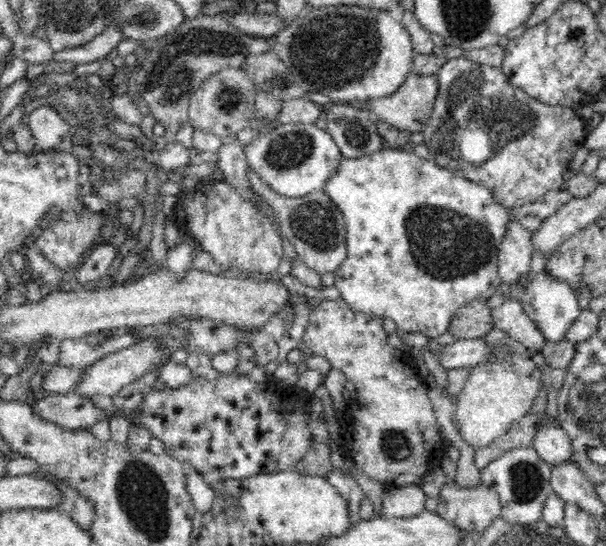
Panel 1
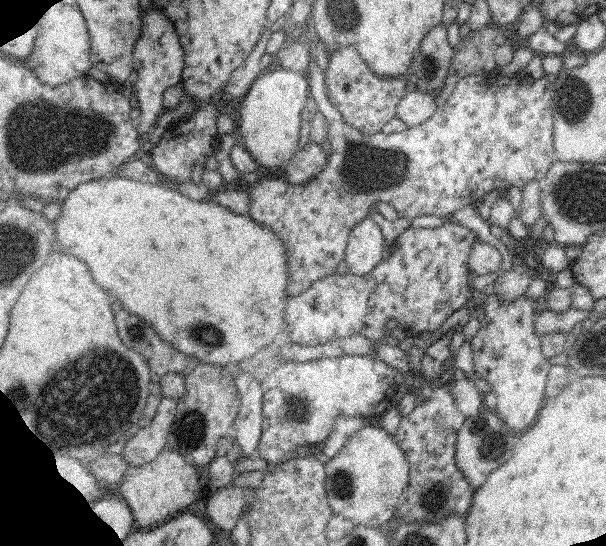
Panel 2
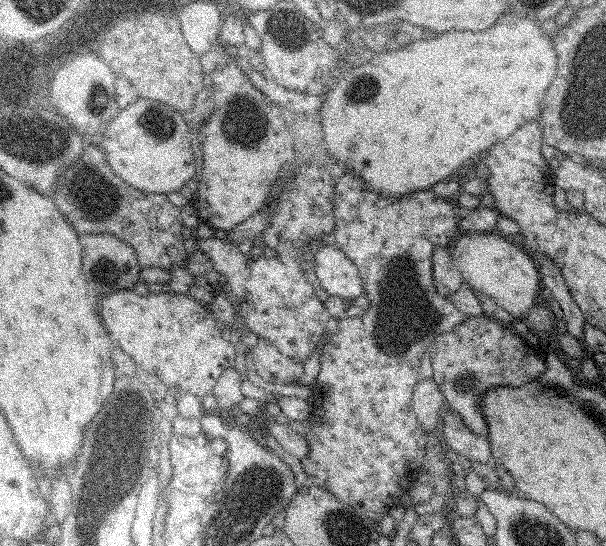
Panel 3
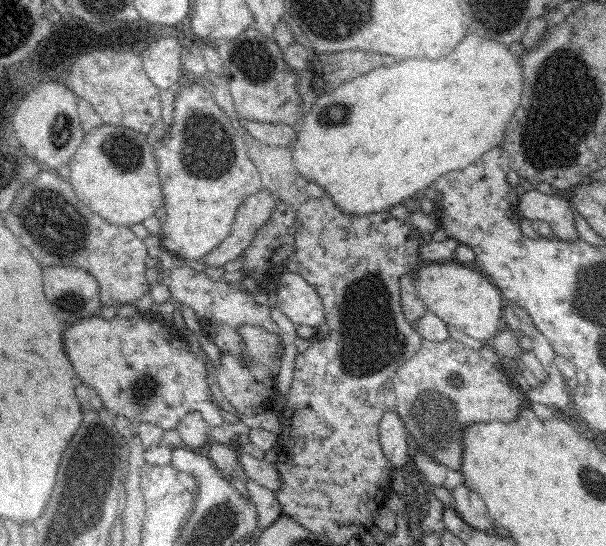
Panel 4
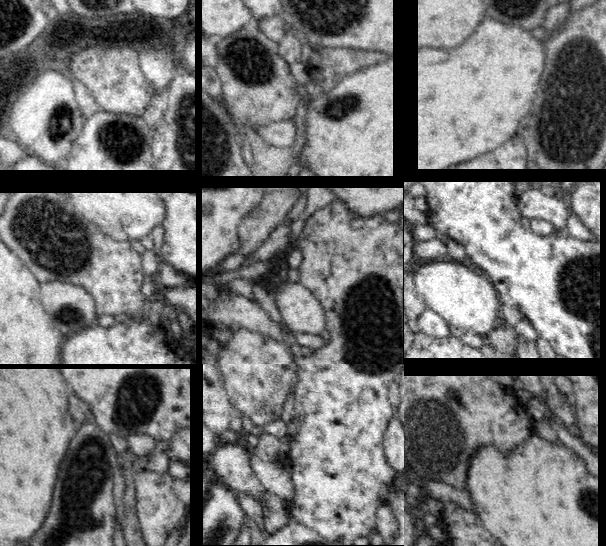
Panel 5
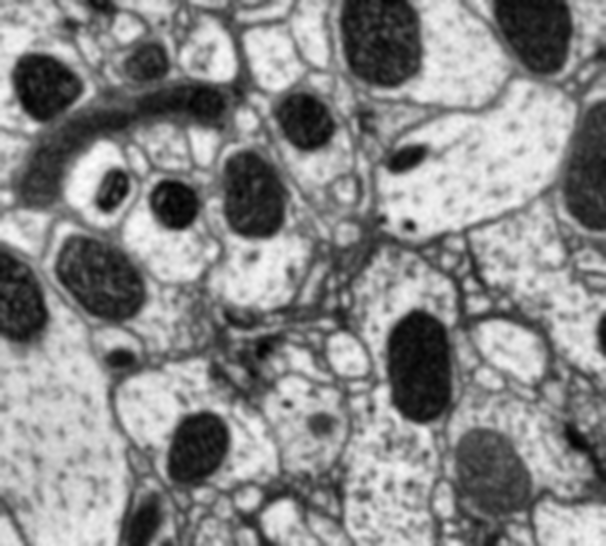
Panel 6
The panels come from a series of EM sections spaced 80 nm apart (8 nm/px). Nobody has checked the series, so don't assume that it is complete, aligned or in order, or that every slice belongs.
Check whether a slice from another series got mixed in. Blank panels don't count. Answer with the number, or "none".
1

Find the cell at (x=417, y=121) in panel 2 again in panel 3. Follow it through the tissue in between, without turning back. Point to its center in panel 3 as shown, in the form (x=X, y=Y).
(x=428, y=403)

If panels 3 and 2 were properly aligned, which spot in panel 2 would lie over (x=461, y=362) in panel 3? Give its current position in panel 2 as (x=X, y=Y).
(x=370, y=92)

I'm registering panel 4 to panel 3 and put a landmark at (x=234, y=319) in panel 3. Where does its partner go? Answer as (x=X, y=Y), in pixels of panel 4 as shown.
(x=194, y=345)

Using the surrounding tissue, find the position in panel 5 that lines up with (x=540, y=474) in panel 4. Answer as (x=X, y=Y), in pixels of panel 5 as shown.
(x=532, y=486)

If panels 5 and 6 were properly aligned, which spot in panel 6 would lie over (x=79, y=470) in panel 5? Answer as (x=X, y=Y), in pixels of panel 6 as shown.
(x=136, y=516)

